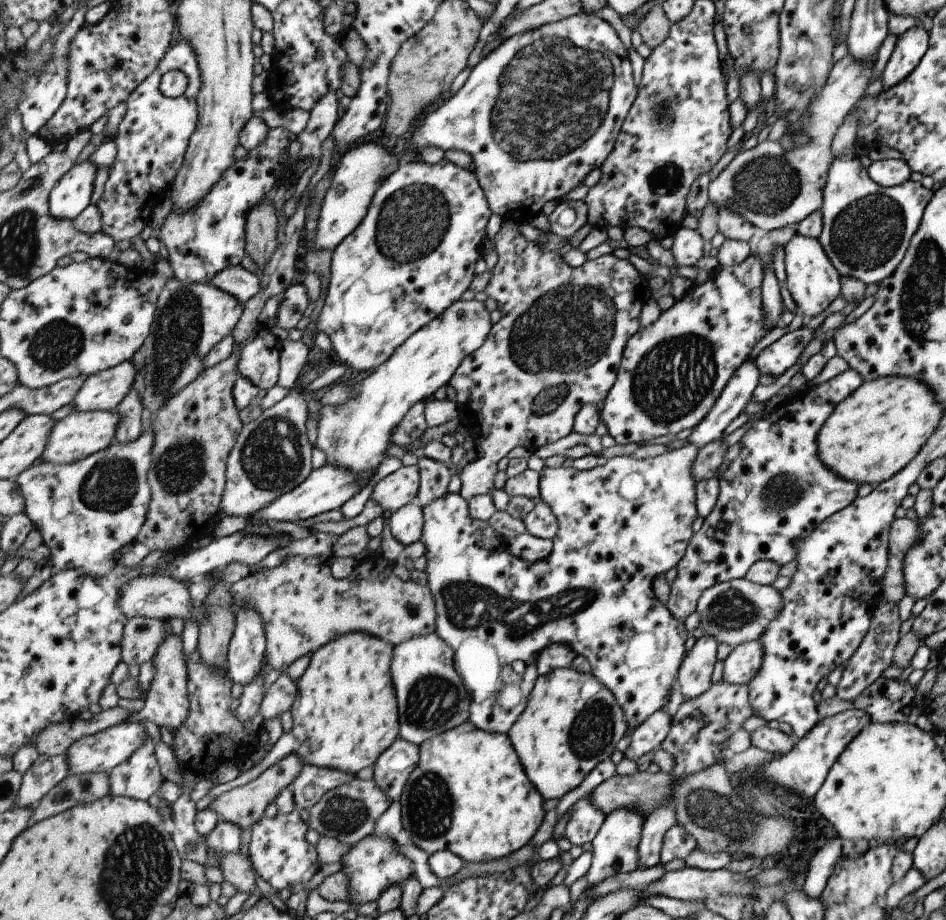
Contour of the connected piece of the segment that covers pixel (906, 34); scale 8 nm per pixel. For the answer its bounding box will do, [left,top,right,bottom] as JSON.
[879,24,928,89]

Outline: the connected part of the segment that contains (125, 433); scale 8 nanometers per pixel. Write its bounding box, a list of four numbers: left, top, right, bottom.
[113,388,143,443]

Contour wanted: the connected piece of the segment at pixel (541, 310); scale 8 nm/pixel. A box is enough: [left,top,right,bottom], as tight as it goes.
[450,221,647,501]

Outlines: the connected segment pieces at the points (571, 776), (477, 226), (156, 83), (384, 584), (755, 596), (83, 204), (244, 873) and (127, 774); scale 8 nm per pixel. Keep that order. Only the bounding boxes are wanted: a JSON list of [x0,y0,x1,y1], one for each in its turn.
[[509,668,630,800],[316,159,491,375],[98,38,203,241],[231,553,437,727],[694,578,779,649],[51,159,97,220],[219,851,257,896],[111,742,164,802]]

